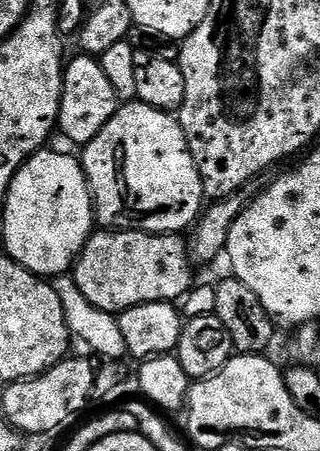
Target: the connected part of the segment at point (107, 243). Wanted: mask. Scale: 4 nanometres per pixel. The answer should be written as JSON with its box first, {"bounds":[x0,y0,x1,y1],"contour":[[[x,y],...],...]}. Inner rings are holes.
{"bounds":[74,229,194,313],"contour":[[[100,229],[89,237],[74,264],[74,278],[82,297],[103,311],[119,313],[147,303],[180,301],[192,290],[194,260],[190,247],[176,233],[135,229]]]}

